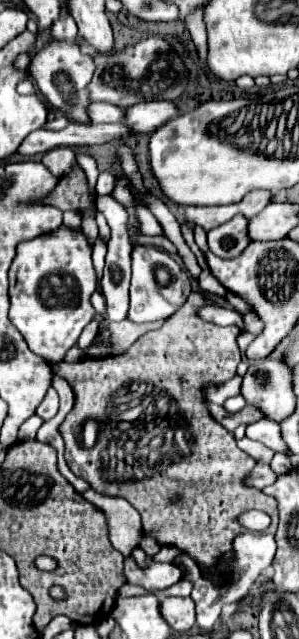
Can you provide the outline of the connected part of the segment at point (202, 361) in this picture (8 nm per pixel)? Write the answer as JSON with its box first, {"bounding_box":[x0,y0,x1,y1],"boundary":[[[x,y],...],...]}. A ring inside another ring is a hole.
{"bounding_box":[53,292,277,566],"boundary":[[[193,292],[191,298],[179,308],[179,314],[171,316],[159,330],[147,332],[131,348],[117,356],[107,358],[83,358],[77,364],[57,362],[53,366],[73,390],[79,390],[79,412],[69,412],[61,424],[61,436],[67,448],[67,466],[73,474],[85,478],[93,490],[123,496],[139,512],[143,530],[157,536],[161,544],[177,546],[183,554],[191,556],[199,566],[211,566],[223,552],[233,548],[233,540],[245,532],[237,524],[237,516],[245,510],[263,510],[271,516],[269,532],[277,530],[277,504],[275,498],[243,486],[245,474],[255,466],[255,460],[237,448],[235,438],[219,426],[205,408],[201,396],[203,382],[225,382],[235,376],[237,364],[241,362],[237,348],[237,326],[215,326],[197,318],[197,308],[209,300],[203,294]],[[173,494],[181,494],[175,506],[169,504]]]}

